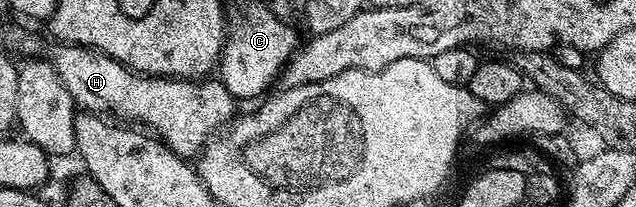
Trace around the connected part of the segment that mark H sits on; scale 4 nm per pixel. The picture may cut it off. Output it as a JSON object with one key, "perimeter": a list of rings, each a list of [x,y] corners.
{"perimeter":[[[57,43],[51,64],[63,87],[67,87],[82,110],[98,115],[113,112],[114,118],[150,125],[145,127],[164,141],[172,153],[186,159],[196,158],[214,134],[224,130],[238,112],[238,102],[219,79],[180,80],[170,76],[142,75],[88,45]]]}

